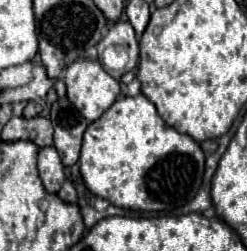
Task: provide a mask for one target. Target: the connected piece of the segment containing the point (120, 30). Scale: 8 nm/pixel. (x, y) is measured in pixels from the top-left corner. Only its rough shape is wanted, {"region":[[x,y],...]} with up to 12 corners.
{"region":[[116,22],[98,44],[98,54],[110,44],[126,48],[126,70],[138,64],[138,42],[128,22]]}

